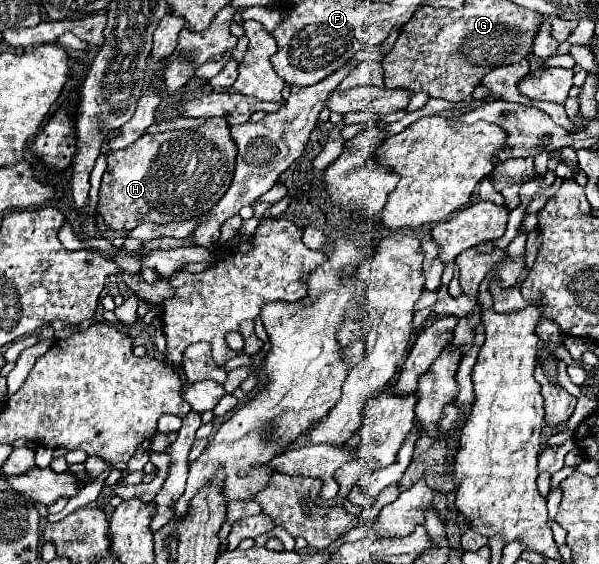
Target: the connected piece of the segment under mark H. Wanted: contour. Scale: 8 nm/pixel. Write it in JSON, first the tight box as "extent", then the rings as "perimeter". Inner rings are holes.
{"extent":[97,119,237,231],"perimeter":[[[207,119],[197,129],[177,129],[157,135],[143,135],[133,145],[109,151],[107,169],[103,173],[101,191],[99,191],[99,207],[97,213],[103,217],[105,225],[113,231],[131,231],[131,227],[139,223],[173,223],[187,221],[205,215],[213,209],[213,205],[225,195],[231,185],[235,171],[235,155],[237,145],[231,137],[229,123],[225,119]]]}

